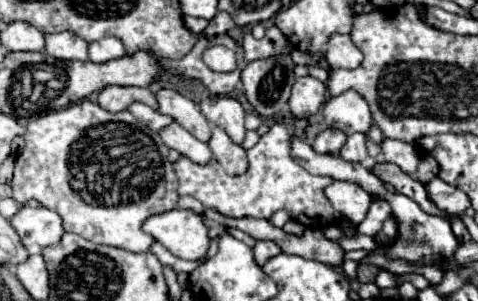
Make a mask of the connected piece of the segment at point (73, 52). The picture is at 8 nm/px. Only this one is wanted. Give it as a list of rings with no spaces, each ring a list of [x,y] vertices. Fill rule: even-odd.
[[[48,33],[44,49],[50,57],[62,61],[88,59],[88,43],[82,41],[82,37],[78,37],[76,33]]]

